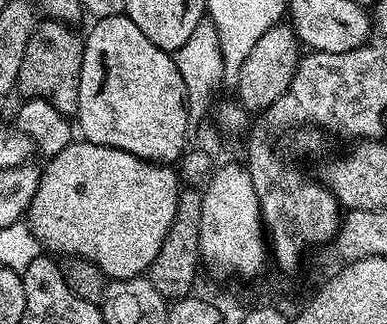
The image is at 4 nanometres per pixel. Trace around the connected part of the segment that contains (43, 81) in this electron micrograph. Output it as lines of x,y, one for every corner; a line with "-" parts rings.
40,21
29,36
17,83
18,93
27,98
45,98
57,112
68,116
74,115
79,108
79,73
84,44
84,39
71,30
74,29
62,22

